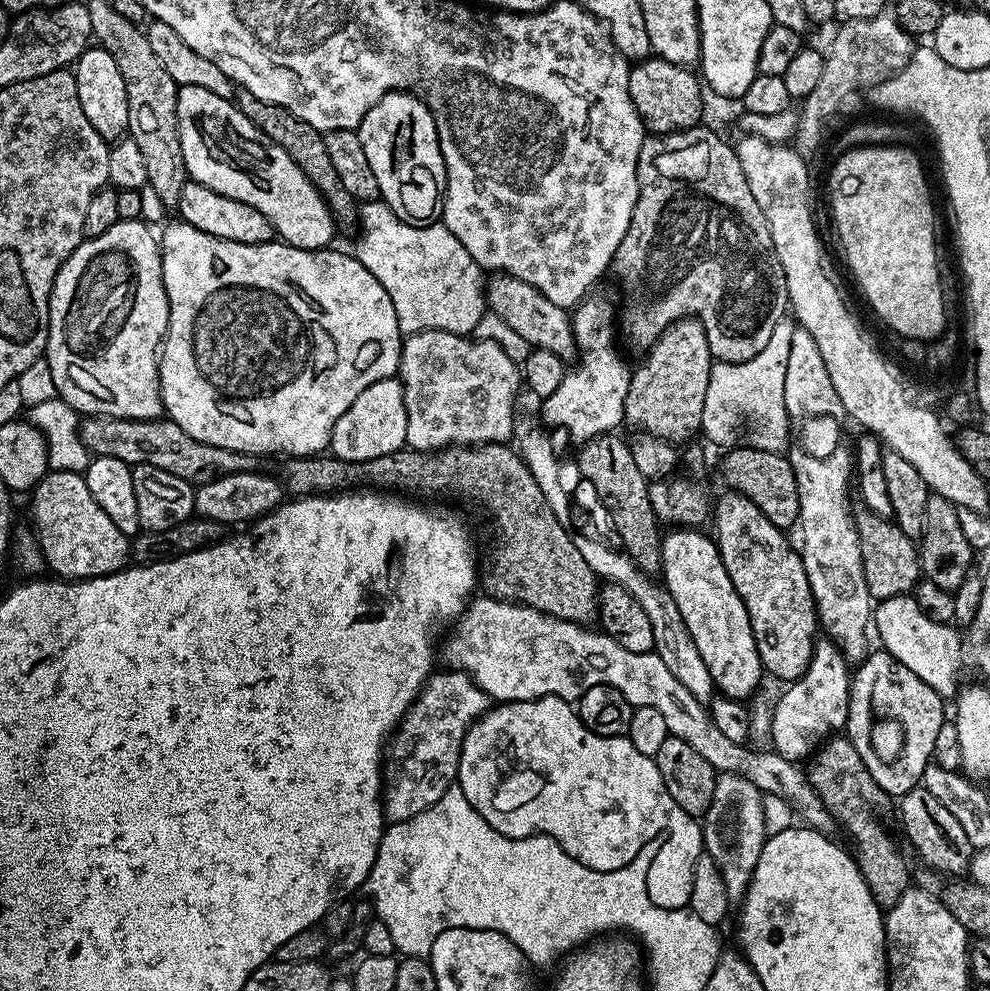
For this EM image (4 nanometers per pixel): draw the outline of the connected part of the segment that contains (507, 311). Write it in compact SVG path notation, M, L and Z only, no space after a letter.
M493 275L486 284L486 304L491 315L493 312L514 335L521 336L528 346L550 350L550 354L558 354L565 362L577 355L576 336L572 333L569 309L550 302L550 298L543 296L534 286L513 276Z

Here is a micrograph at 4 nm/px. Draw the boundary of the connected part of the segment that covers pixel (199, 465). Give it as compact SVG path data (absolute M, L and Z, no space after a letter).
M88 418L80 425L80 437L89 453L96 456L118 458L131 464L149 464L158 466L158 470L166 470L182 478L182 482L199 486L206 482L214 482L223 476L239 472L254 472L261 467L259 455L250 452L235 452L222 446L210 446L206 442L198 442L198 438L190 438L182 426L173 420L113 420L111 418Z

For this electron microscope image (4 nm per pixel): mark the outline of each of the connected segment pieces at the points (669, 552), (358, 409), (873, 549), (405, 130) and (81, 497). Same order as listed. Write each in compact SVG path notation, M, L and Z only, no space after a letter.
M690 528L663 533L660 542L662 583L674 602L678 602L682 622L686 622L686 630L690 630L690 638L694 638L694 646L698 646L706 670L710 670L715 691L721 696L744 702L757 691L755 688L762 677L758 646L750 630L746 606L742 606L742 598L738 598L730 574L726 574L726 566L722 566L716 541L711 535L703 536L702 533Z
M393 378L366 386L366 390L362 390L362 394L354 398L350 410L346 410L346 414L342 414L338 422L334 422L330 452L337 460L362 462L399 452L407 442L404 388L399 379Z
M857 511L854 519L858 542L862 546L862 570L866 574L866 586L873 601L909 595L922 579L917 541L907 536L891 519L873 512Z
M407 90L387 92L365 114L358 131L362 150L366 150L374 178L378 178L380 199L391 206L396 217L417 226L439 221L444 214L448 175L427 104Z
M49 471L31 496L32 516L36 519L35 535L44 554L45 565L53 568L57 577L75 582L109 576L129 567L130 538L122 534L106 510L94 502L94 494L90 494L90 486L86 486L81 473Z

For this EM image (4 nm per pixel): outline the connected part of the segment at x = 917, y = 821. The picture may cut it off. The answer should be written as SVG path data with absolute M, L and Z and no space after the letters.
M923 786L912 788L905 796L899 797L900 824L912 843L912 848L924 859L923 863L929 868L936 869L941 874L956 878L969 871L974 855L974 849L970 846L970 838L962 831L958 818L930 794Z

